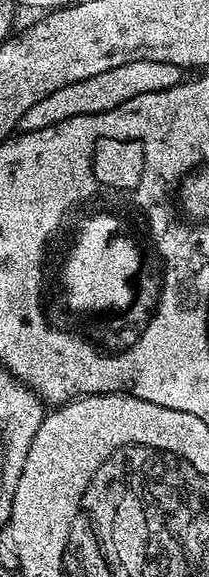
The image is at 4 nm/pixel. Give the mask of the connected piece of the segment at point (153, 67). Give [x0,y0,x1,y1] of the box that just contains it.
[19,58,183,131]

